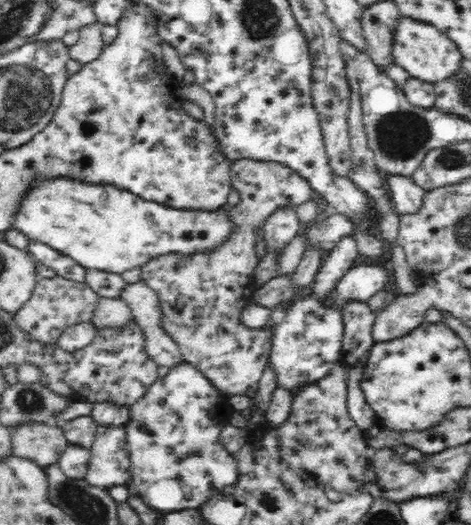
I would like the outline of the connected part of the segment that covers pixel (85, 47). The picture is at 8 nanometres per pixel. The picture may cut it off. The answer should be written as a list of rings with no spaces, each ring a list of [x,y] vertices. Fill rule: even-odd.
[[[90,23],[90,25],[80,27],[78,31],[80,32],[78,43],[69,47],[71,59],[79,61],[81,64],[87,64],[98,59],[105,47],[102,40],[102,25]]]

